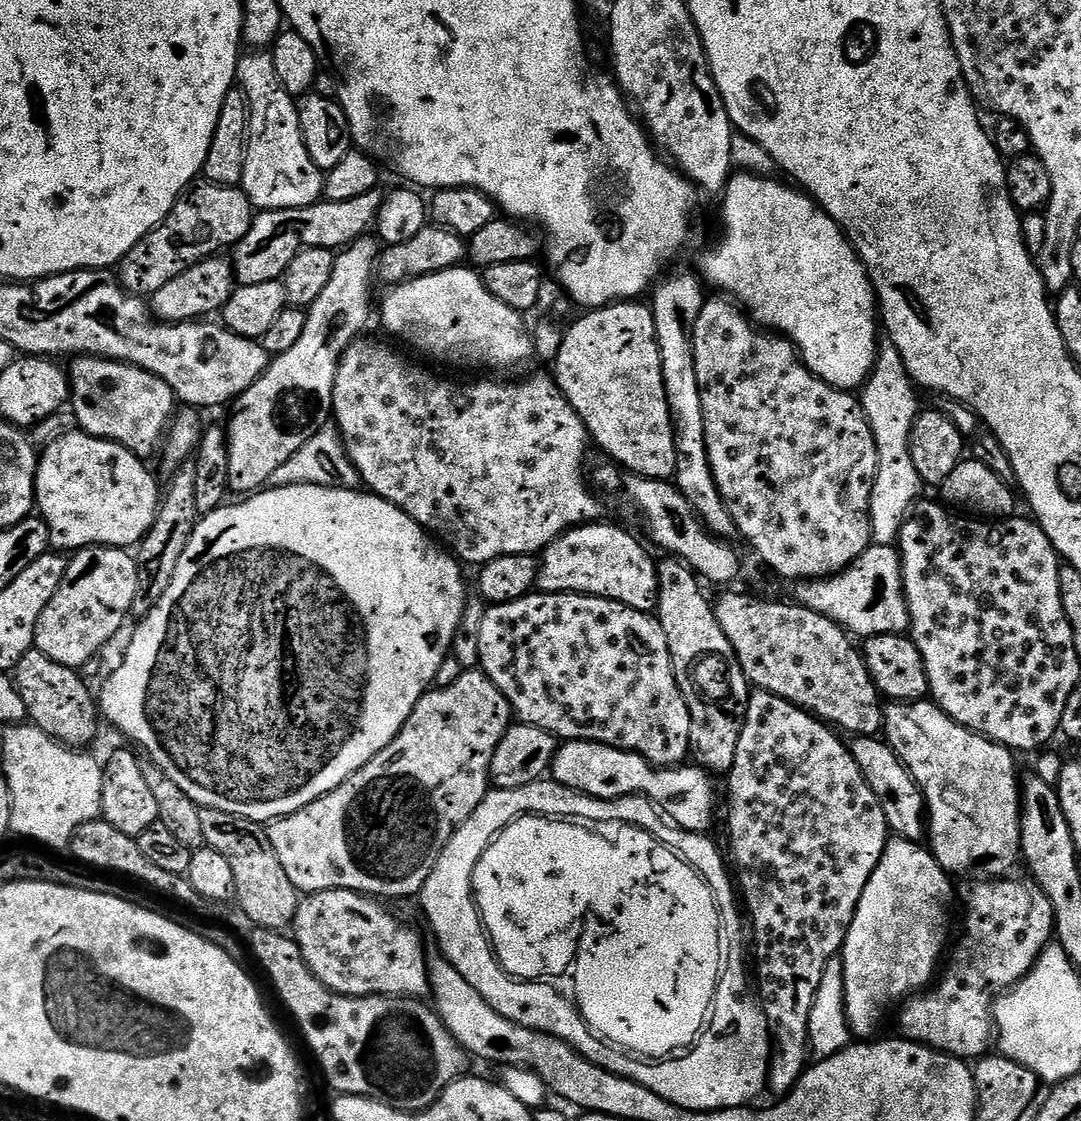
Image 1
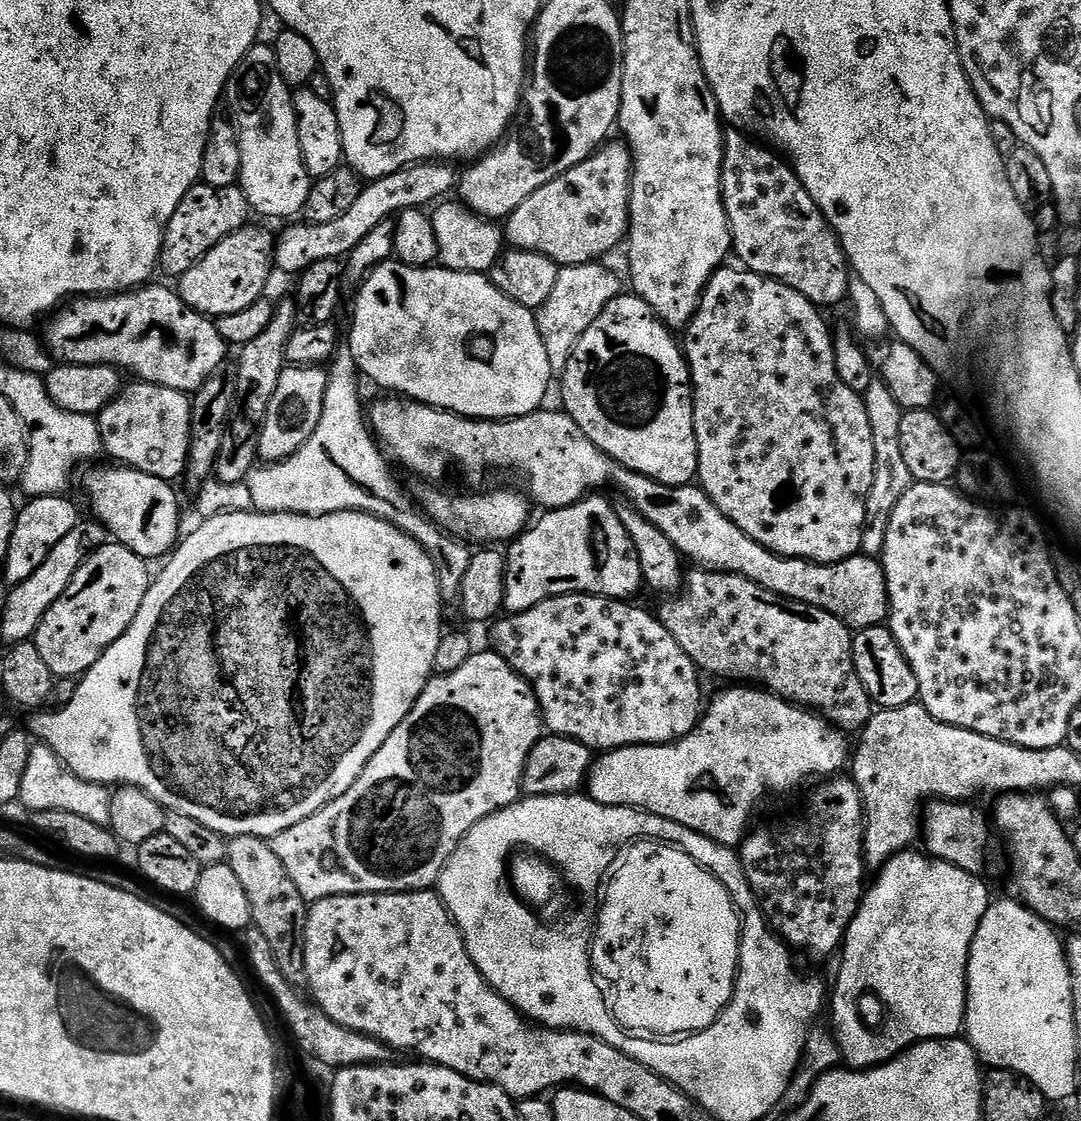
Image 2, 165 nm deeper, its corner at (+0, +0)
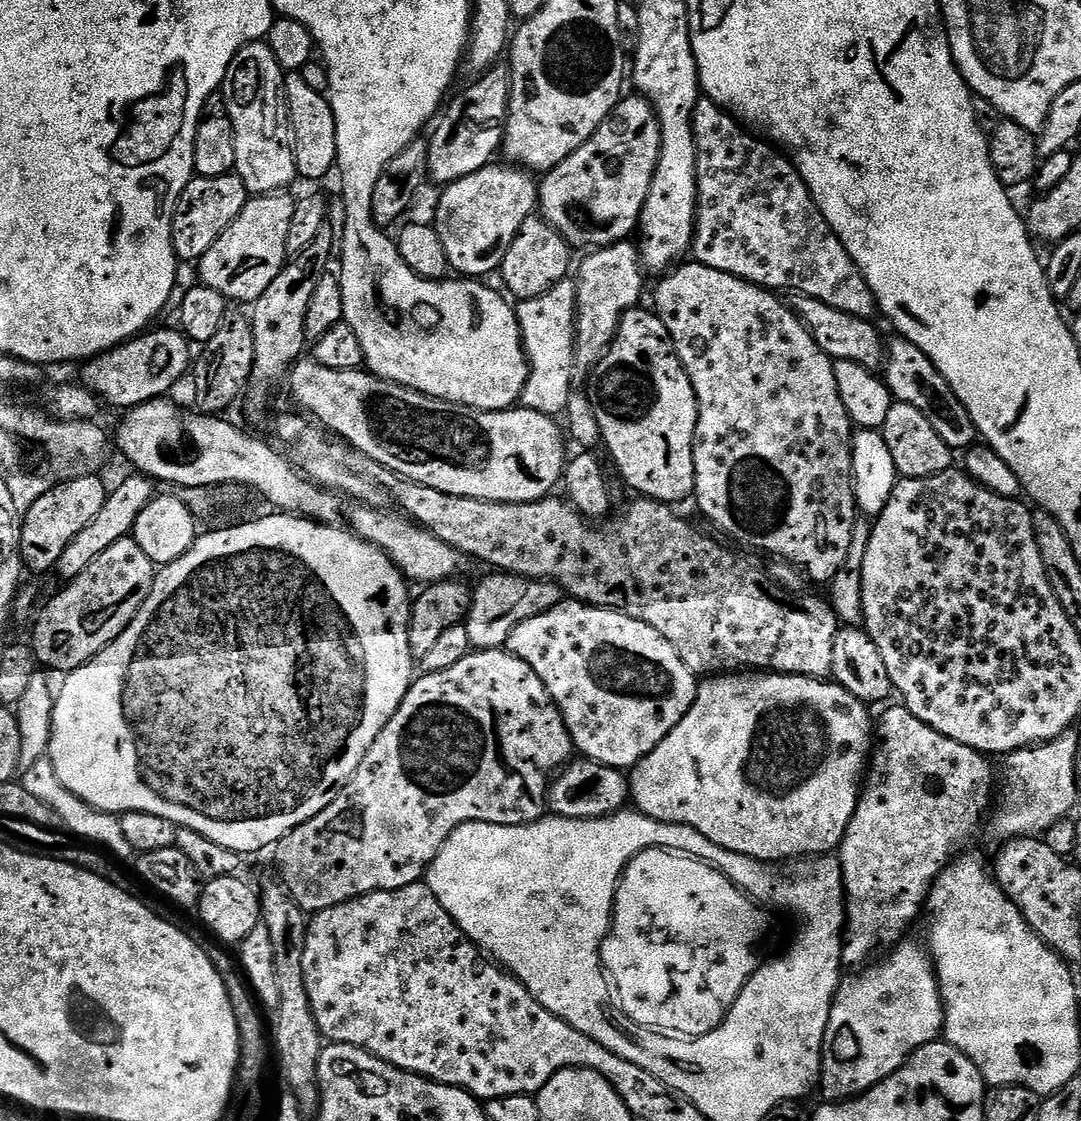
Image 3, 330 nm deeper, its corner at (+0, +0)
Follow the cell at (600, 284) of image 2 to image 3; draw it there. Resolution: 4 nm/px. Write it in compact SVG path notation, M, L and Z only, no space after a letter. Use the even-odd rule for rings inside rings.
M566 278L546 294L536 299L523 300L516 308L516 320L519 322L524 353L528 360L528 378L520 395L523 408L536 413L546 413L550 417L558 416L567 411L569 394L574 391L574 367L576 361L576 281Z

